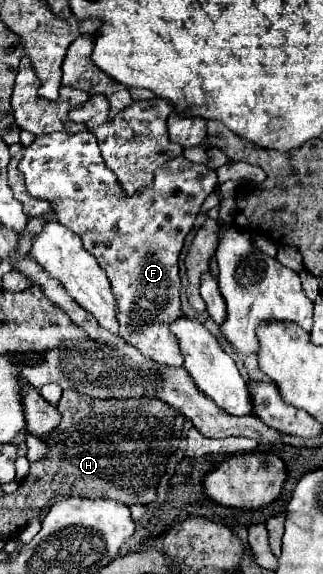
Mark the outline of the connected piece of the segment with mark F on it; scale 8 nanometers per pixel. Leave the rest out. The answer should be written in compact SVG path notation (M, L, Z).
M88 130L76 134L52 132L36 136L36 140L28 148L24 148L24 158L18 168L26 178L28 192L50 202L58 222L82 238L84 248L98 260L98 264L106 272L112 284L112 292L118 300L120 336L152 362L182 366L176 338L168 328L170 322L174 322L182 314L178 254L182 250L186 234L194 226L202 202L218 186L216 172L204 164L192 164L184 156L172 158L164 166L160 166L160 170L156 170L152 188L144 188L132 196L126 196L124 192L114 192L114 174L104 164L96 136Z

